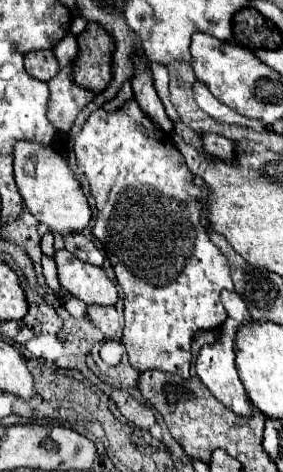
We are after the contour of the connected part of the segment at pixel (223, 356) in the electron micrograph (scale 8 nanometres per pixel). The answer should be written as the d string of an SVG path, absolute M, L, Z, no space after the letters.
M223 291L221 293L221 301L227 309L227 321L219 327L219 335L215 339L213 345L205 345L201 347L199 355L197 355L197 361L195 361L195 369L197 369L197 375L201 377L201 381L207 385L207 389L225 405L225 407L231 407L231 411L235 411L235 415L241 415L241 417L249 417L251 415L251 405L249 405L249 399L243 391L243 387L239 385L239 377L237 377L237 371L235 371L235 335L239 331L241 325L247 325L251 323L251 315L243 303L243 299L237 295L237 293L229 293L229 291Z

